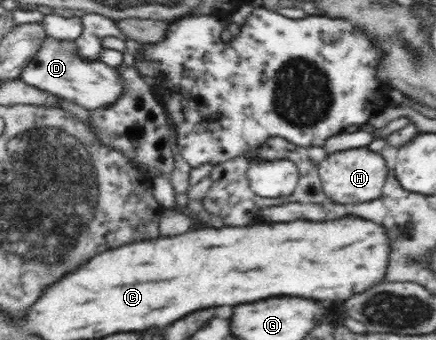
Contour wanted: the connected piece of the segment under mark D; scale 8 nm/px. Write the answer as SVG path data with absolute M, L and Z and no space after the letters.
M45 37L39 51L23 67L19 79L49 94L72 101L85 109L105 109L123 95L123 82L115 68L94 59L81 59L74 41Z

